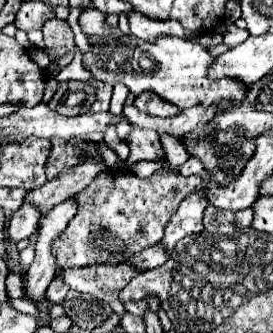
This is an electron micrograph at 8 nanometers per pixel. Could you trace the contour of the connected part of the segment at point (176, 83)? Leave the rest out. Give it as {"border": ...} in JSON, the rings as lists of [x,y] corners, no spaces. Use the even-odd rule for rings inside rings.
{"border":[[[124,35],[122,39],[100,47],[92,47],[82,59],[84,67],[90,69],[96,79],[108,85],[124,83],[134,95],[152,91],[180,109],[188,109],[194,105],[216,105],[216,111],[222,113],[234,105],[240,105],[248,95],[248,87],[232,77],[222,77],[216,81],[210,79],[208,75],[214,61],[216,57],[208,53],[204,47],[200,47],[198,41],[162,37],[154,43],[148,43],[142,39],[132,39],[130,35]]]}

